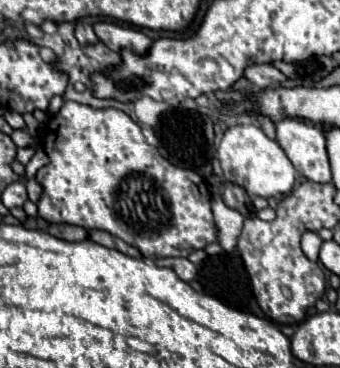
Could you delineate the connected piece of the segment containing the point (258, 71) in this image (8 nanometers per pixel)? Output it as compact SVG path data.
M261 64L261 66L249 66L245 70L245 78L249 78L257 88L271 88L271 86L281 86L287 76L279 72L273 64Z

